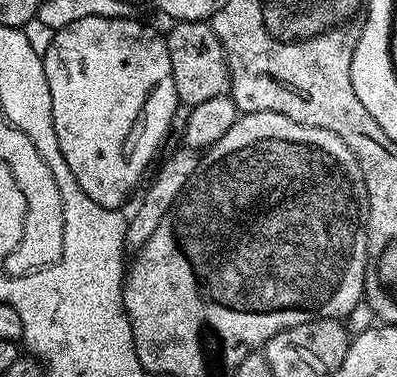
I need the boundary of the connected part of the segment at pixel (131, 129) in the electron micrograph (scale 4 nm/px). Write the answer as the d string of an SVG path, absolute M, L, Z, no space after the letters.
M80 17L72 25L57 28L46 51L44 47L41 52L44 77L48 77L48 89L52 93L52 121L60 141L60 153L64 153L68 169L80 181L80 189L92 201L115 209L123 206L121 203L129 197L130 190L141 181L162 138L170 131L174 114L180 111L165 38L140 19Z

